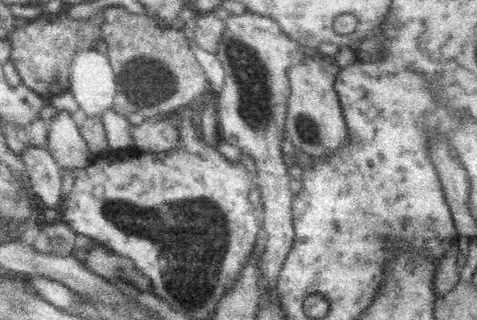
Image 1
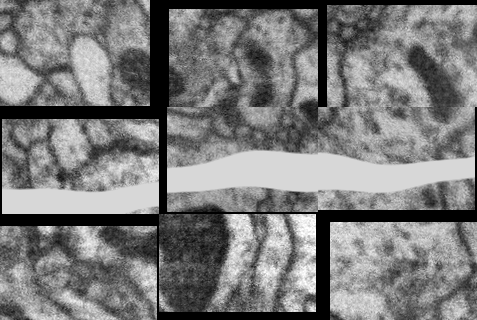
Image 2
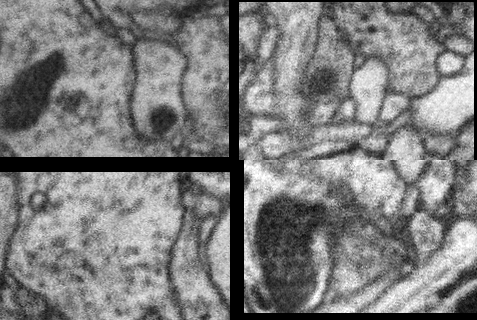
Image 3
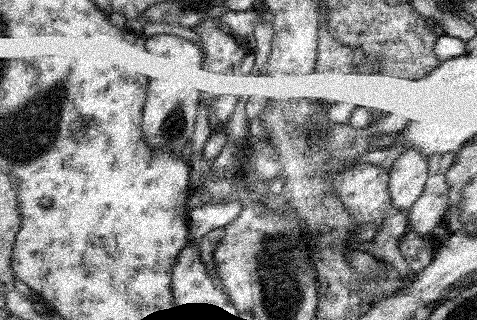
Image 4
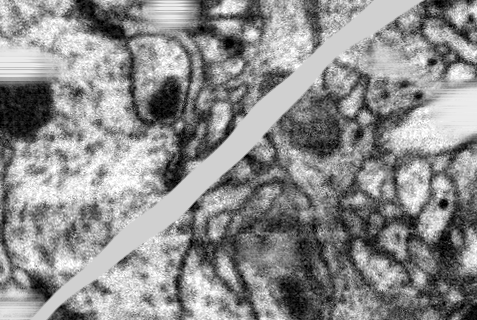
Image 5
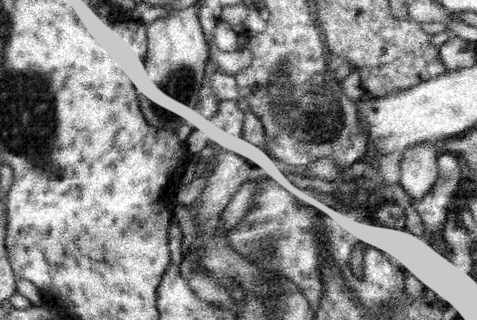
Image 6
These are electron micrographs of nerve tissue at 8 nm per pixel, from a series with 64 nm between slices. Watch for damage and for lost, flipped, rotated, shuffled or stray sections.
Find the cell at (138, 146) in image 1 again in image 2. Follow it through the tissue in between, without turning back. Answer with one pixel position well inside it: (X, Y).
(174, 125)

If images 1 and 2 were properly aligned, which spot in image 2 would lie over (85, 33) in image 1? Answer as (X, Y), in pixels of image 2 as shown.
(79, 13)

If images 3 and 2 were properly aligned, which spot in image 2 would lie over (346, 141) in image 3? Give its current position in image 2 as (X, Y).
(127, 139)

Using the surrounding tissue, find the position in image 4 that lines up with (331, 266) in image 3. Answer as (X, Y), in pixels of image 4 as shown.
(323, 283)

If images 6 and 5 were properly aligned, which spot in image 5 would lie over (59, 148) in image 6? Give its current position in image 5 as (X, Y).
(57, 135)

